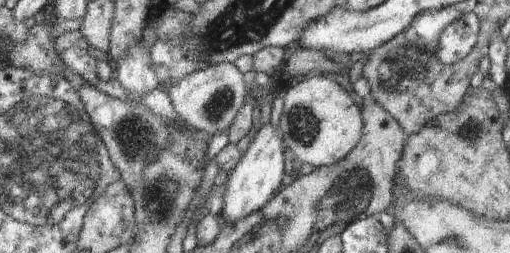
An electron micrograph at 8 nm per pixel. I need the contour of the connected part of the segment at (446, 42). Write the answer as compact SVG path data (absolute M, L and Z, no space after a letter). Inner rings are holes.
M477 17L456 18L438 36L435 57L444 65L452 65L463 60L476 47L479 31Z

